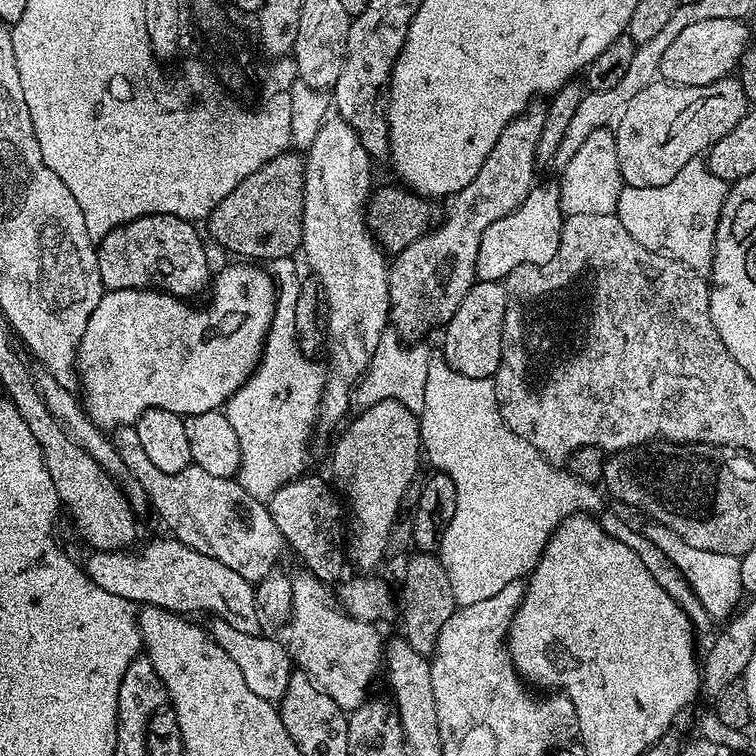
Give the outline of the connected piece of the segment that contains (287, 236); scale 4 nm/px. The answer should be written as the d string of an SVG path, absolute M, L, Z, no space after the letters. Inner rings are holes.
M285 150L267 160L254 174L250 174L206 218L206 236L220 248L245 256L248 262L271 262L287 256L295 257L302 248L302 216L304 214L304 163L305 157L296 150Z

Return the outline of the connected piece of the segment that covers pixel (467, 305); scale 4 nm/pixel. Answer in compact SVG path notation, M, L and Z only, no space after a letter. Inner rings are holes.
M477 279L472 289L462 298L458 310L443 325L444 352L442 358L458 374L466 374L466 378L495 377L498 366L502 362L502 330L508 305L508 290L501 281Z

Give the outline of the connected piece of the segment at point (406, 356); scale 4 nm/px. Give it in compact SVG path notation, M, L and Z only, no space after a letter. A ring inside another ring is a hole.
M385 330L368 371L355 389L355 399L359 403L361 400L361 405L364 406L383 400L397 400L411 412L420 413L426 402L426 374L430 359L430 353L422 345L420 342L405 342L395 330Z

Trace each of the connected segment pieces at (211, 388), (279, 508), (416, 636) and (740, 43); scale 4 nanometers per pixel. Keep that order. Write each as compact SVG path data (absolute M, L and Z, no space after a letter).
M244 266L248 268L224 268L220 273L215 273L210 284L212 301L199 312L191 308L187 299L179 296L169 296L167 292L150 288L131 288L130 290L105 291L104 296L94 306L94 314L90 314L90 322L86 322L86 334L82 334L82 342L78 353L78 380L84 384L84 396L82 392L82 407L88 413L93 423L103 430L115 430L125 426L135 425L136 419L143 412L151 408L165 408L179 416L193 416L194 414L206 414L223 409L231 396L238 391L247 380L252 377L256 367L260 365L260 356L264 353L264 343L268 338L268 331L272 325L272 319L276 313L276 294L278 285L267 271L260 266Z
M305 474L282 486L267 501L274 526L284 535L287 547L294 548L306 562L305 567L321 582L336 579L346 565L346 508L337 489L329 484L320 476Z
M413 551L408 565L404 568L404 600L402 596L402 616L404 612L403 639L414 646L414 650L425 654L431 653L436 646L436 639L446 626L450 614L458 607L454 598L454 590L450 590L450 578L446 578L446 570L442 566L439 555L431 552Z
M706 18L706 22L694 22L670 42L670 46L662 53L659 79L669 84L682 86L706 86L710 82L729 79L739 69L740 59L750 47L748 28L744 20L734 18Z

